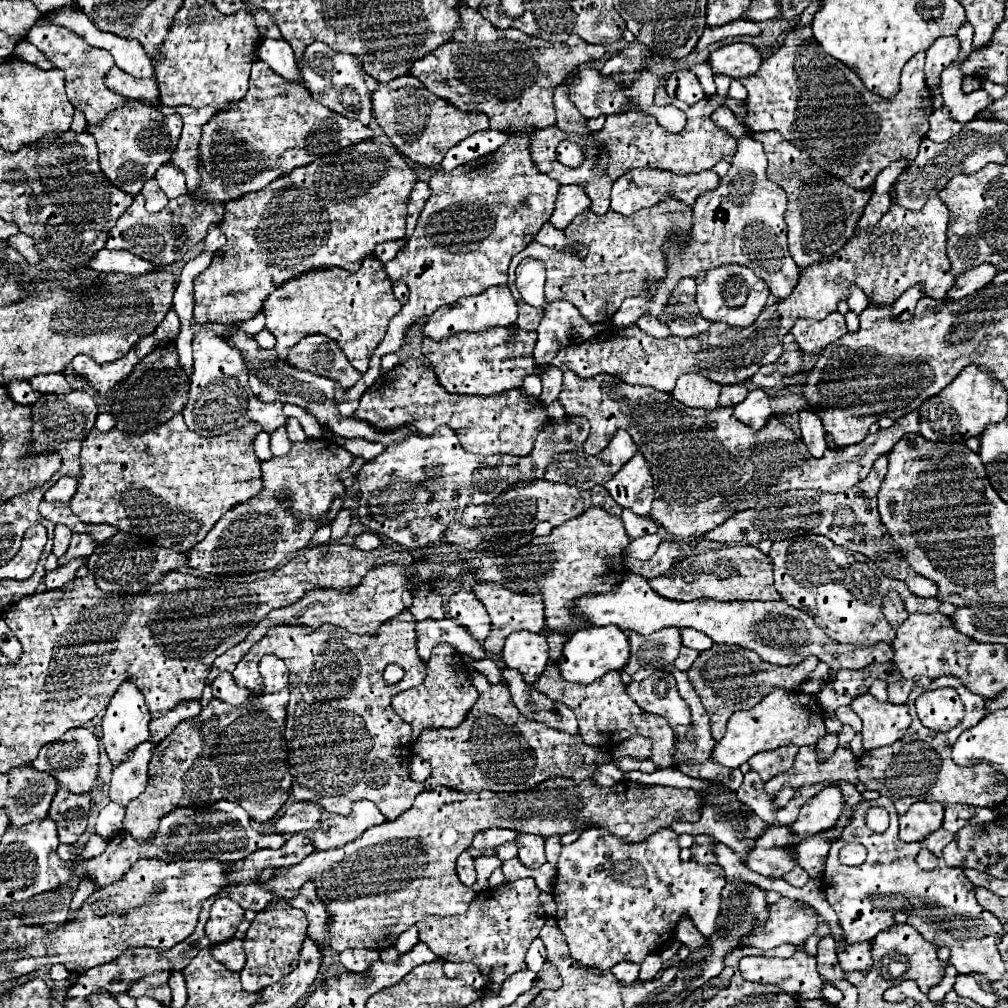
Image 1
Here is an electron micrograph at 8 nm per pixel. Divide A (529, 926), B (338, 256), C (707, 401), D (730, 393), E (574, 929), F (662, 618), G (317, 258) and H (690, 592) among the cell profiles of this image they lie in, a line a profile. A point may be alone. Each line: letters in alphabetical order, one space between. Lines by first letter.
A
B G
C
D
E
F
H

